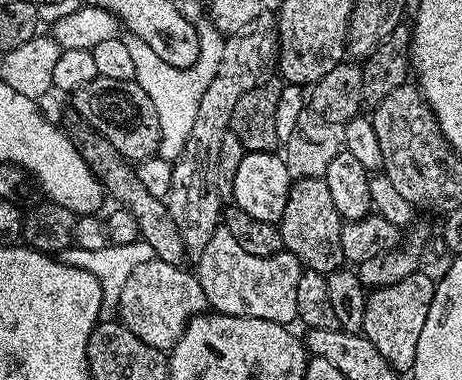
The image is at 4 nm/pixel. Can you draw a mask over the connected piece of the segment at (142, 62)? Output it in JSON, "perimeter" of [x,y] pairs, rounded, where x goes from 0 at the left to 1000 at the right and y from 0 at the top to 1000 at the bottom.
{"perimeter":[[[450,50],[426,58],[422,68],[429,97],[429,153],[424,166],[407,182],[383,182],[364,166],[355,166],[355,155],[346,155],[346,145],[338,145],[338,134],[320,134],[320,113],[312,113],[312,103],[294,103],[294,92],[281,82],[264,97],[268,124],[277,124],[277,137],[286,145],[286,168],[294,174],[290,189],[290,211],[303,229],[312,229],[312,239],[320,239],[320,261],[329,261],[329,271],[338,271],[338,303],[346,313],[346,376],[342,379],[340,411],[353,413],[364,426],[379,426],[392,413],[398,387],[407,376],[407,355],[416,355],[416,324],[424,324],[424,292],[433,292],[433,261],[442,261],[442,239],[450,239],[450,218],[459,218],[459,208],[468,197],[468,176],[476,176],[478,147],[485,145],[487,95],[474,84]]]}

